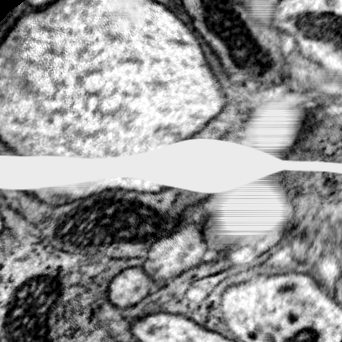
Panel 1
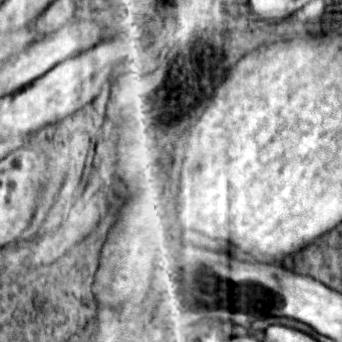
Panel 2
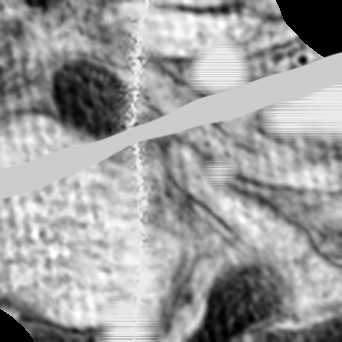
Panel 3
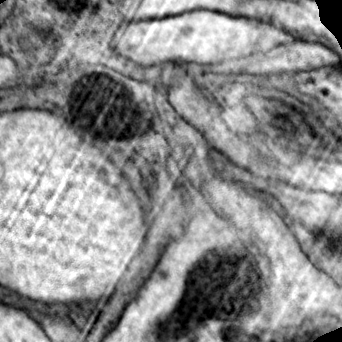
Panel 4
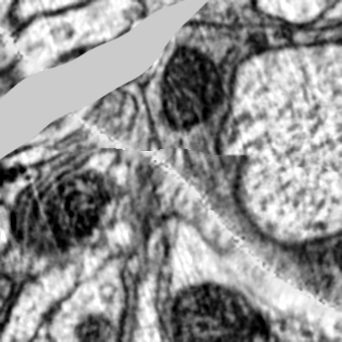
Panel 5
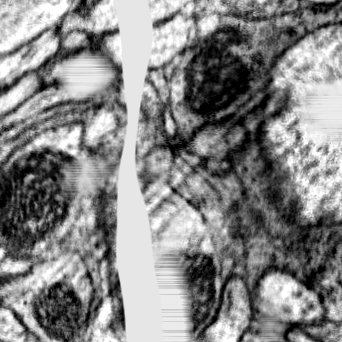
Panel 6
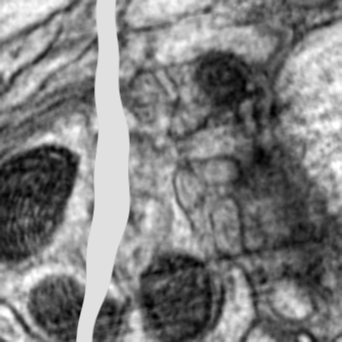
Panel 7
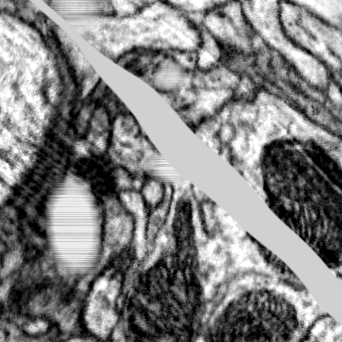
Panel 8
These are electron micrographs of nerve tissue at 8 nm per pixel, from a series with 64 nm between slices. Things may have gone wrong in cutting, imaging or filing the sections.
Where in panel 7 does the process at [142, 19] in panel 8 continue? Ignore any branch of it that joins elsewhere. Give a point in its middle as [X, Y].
[194, 37]

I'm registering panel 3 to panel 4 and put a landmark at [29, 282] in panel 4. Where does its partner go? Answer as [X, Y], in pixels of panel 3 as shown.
[58, 312]

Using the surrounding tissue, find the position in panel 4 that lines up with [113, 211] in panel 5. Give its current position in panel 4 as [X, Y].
[255, 145]

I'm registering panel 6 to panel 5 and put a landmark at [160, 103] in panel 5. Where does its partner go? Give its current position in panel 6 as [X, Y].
[176, 95]

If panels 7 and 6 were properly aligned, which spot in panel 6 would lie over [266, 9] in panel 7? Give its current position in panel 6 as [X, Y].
[271, 6]

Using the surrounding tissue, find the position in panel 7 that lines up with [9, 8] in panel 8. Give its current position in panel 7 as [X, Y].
[340, 11]

